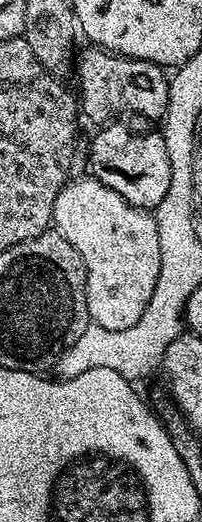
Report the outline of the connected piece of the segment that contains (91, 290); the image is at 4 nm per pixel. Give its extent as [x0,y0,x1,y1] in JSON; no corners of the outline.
[53,177,160,329]

